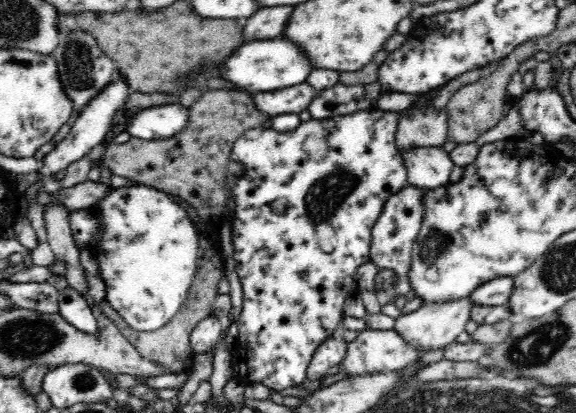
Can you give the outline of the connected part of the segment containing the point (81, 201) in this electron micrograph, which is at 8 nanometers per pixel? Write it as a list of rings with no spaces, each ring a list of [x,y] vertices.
[[[87,179],[71,187],[59,189],[55,197],[64,207],[74,211],[94,207],[112,189],[110,183]]]

